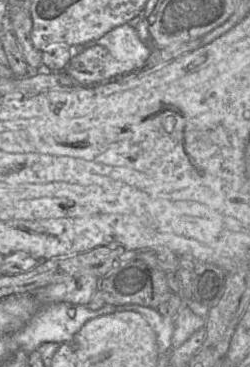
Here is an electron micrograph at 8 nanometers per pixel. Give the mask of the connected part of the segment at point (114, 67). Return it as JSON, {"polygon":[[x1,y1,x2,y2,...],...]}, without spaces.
{"polygon":[[126,23,113,28,98,39,70,46,69,53,74,56,93,45,101,45,108,50,107,61,100,72,81,72,69,66,64,69,81,86,101,84,141,70,152,49,140,40,135,27]]}

